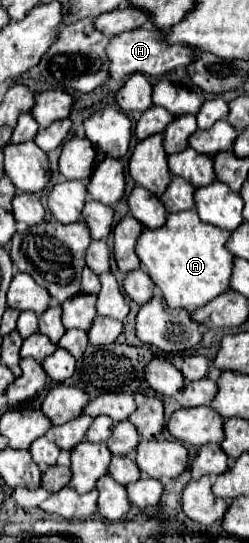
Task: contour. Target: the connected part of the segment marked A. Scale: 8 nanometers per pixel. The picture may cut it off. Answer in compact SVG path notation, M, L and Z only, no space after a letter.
M195 209L179 211L175 215L167 213L167 223L163 227L157 227L155 231L145 227L141 231L135 251L147 275L161 289L167 305L193 311L229 289L233 267L233 255L225 247L229 235L229 231L203 223Z

